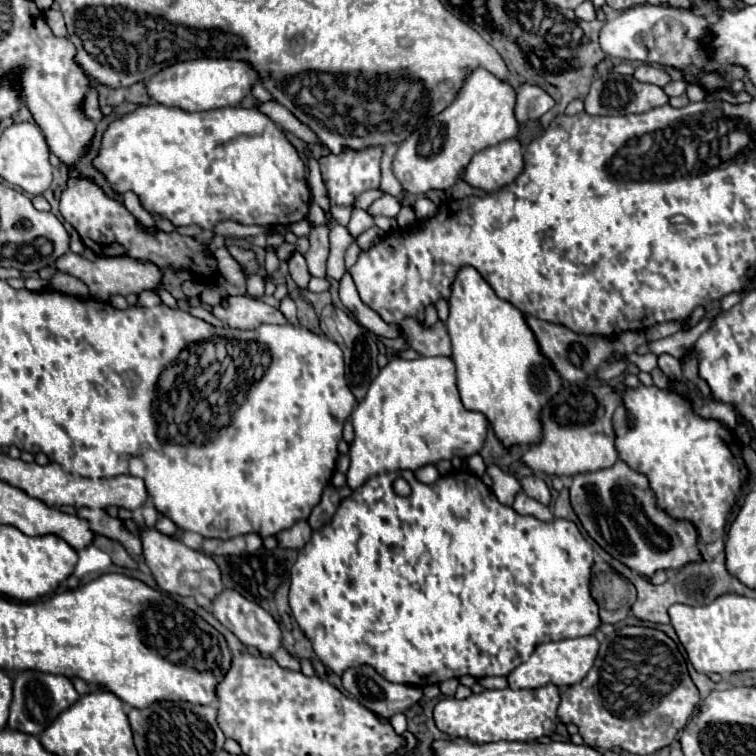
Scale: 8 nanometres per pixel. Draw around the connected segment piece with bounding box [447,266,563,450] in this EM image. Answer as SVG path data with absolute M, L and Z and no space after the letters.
M465 266L459 270L455 282L451 284L447 330L453 342L451 360L457 366L457 386L463 406L467 410L481 412L489 420L497 440L507 450L511 450L513 446L539 444L543 438L541 410L561 390L563 378L553 368L553 364L543 356L525 316L507 300L501 300L475 268Z

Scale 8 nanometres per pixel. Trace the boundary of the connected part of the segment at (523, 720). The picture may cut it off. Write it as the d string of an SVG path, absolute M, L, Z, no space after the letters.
M547 684L537 690L483 690L481 694L471 694L465 700L443 698L435 710L435 724L441 732L451 738L469 740L475 744L491 742L533 742L555 732L559 706L559 690L553 684Z

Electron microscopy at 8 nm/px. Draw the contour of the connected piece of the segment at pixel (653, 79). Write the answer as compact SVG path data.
M641 64L635 68L633 78L645 84L655 84L655 86L665 86L669 82L669 76L665 74L665 70L657 68L657 66L649 66L649 64Z

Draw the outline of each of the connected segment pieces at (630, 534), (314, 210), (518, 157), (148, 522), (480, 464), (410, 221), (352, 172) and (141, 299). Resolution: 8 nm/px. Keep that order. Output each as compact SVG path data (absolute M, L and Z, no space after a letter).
M625 462L607 472L583 472L573 476L571 504L587 534L613 558L639 572L653 576L655 570L681 570L691 560L701 560L697 530L689 520L671 518L659 508L657 496L645 474L631 470Z
M312 203L305 219L311 226L319 226L325 222L325 212L318 204Z
M511 138L497 146L485 148L473 156L465 170L465 182L495 192L509 184L509 180L515 180L523 170L523 152L521 144Z
M147 500L145 504L143 504L143 520L145 520L145 526L147 528L153 528L155 526L155 522L157 522L157 510L153 508L153 504Z
M474 454L467 459L467 467L478 477L482 477L486 471L486 465L480 454Z
M402 205L396 217L400 229L409 229L416 223L416 215L412 206Z
M367 148L365 152L323 156L319 164L331 202L349 206L361 192L377 188L381 180L381 152L383 148Z
M143 290L137 294L137 304L135 306L141 306L141 308L153 308L153 306L159 306L163 304L161 302L161 296L157 294L157 290Z

